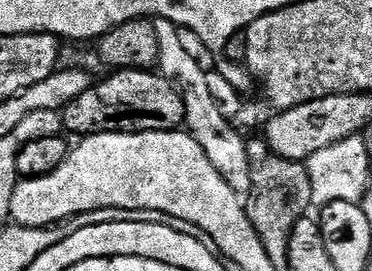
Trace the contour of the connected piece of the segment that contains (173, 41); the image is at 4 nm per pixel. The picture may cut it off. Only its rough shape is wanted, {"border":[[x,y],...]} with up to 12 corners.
{"border":[[155,19],[158,70],[180,91],[184,126],[218,176],[247,195],[246,138],[222,116],[209,71],[180,27]]}

